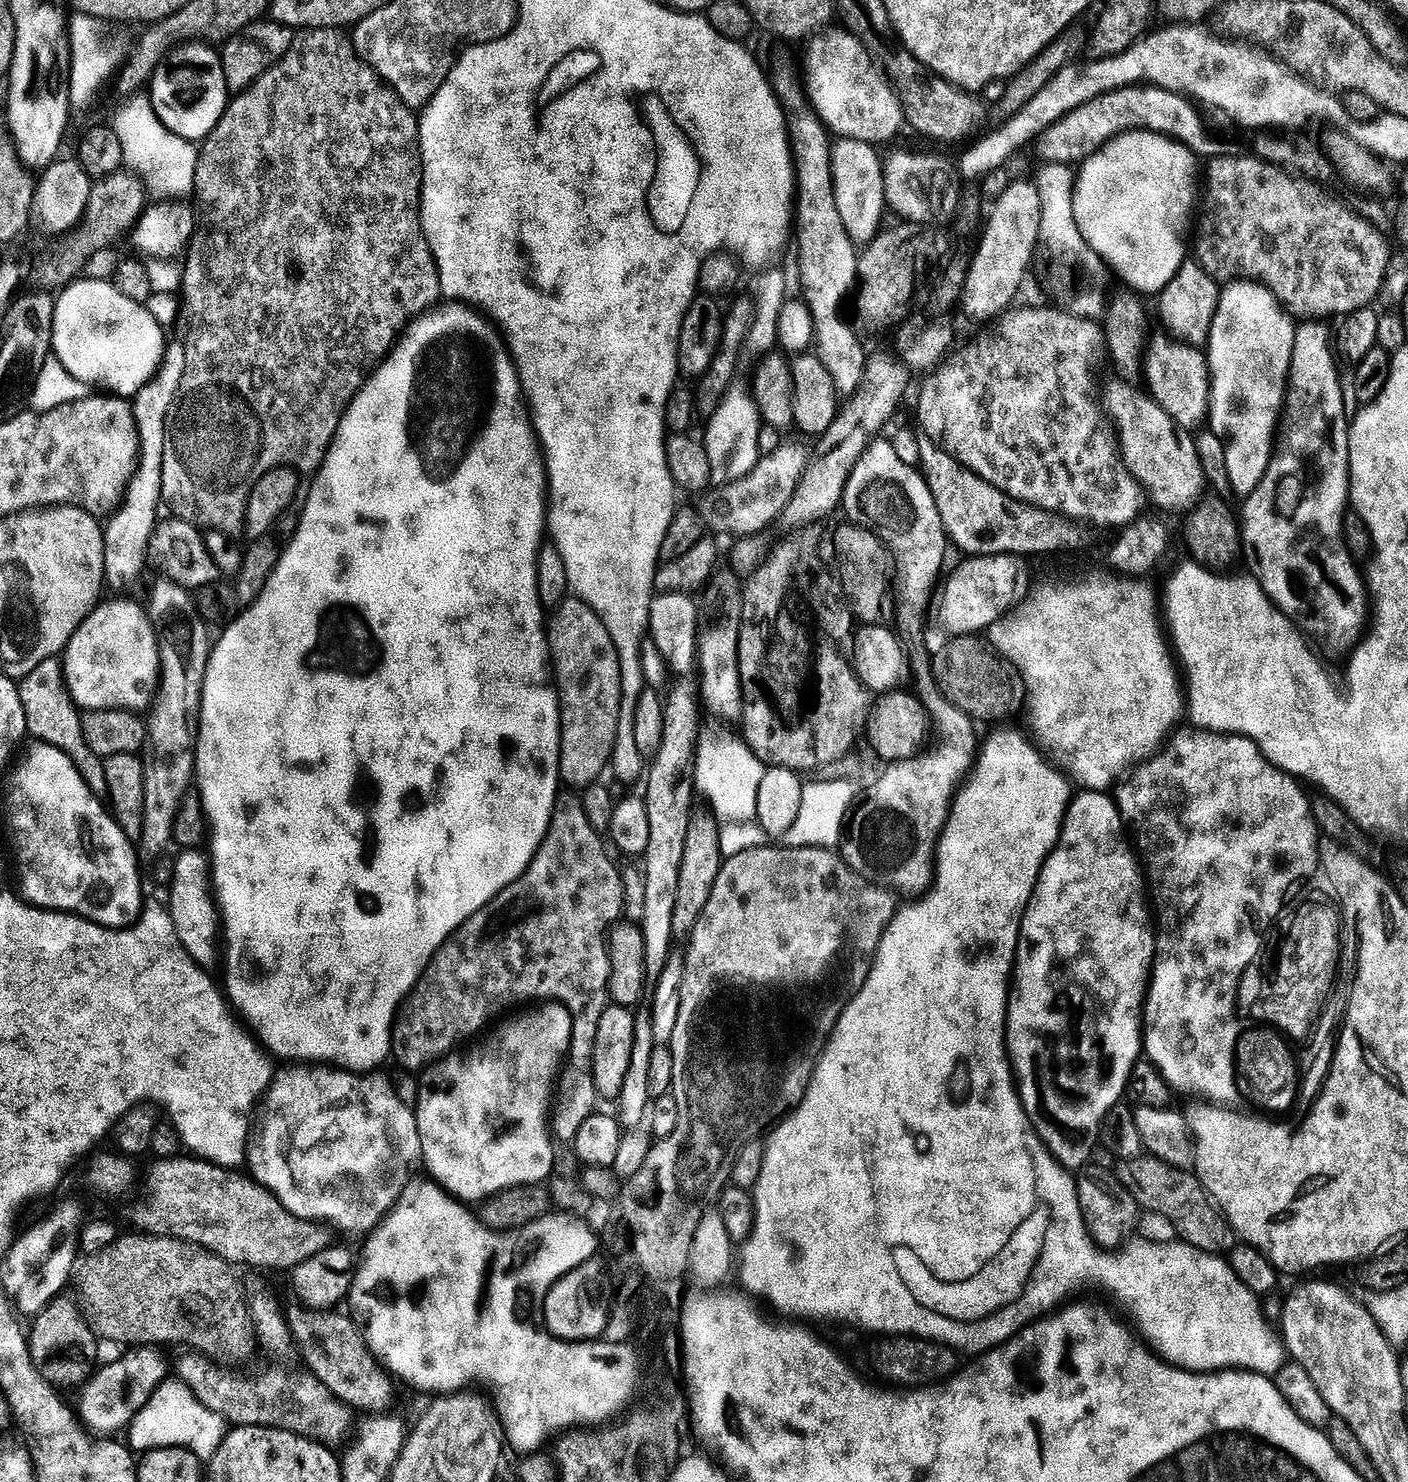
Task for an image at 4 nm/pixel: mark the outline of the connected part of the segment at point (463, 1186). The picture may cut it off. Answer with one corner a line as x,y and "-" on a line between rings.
556,1002
545,1003
536,1010
533,1016
505,1019
499,1025
501,1028
469,1056
453,1054
441,1060
434,1072
436,1081
432,1088
426,1089
420,1096
420,1105
415,1105
414,1125
420,1131
420,1148
432,1171
431,1179
461,1202
484,1202
508,1188
543,1185
544,1179
553,1175
550,1105
554,1100
554,1085
569,1055
574,1017
567,1007

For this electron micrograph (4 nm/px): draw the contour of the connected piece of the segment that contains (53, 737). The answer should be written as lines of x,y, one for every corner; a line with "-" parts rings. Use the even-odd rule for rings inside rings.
63,659
40,663
35,670
30,670
30,674
26,674
24,679
19,681
18,687
22,698
22,710
26,714
28,736
33,741
62,750
62,754
66,754
76,763
78,774
82,774
86,786
90,786
92,793
101,798
107,797
108,783
104,760
95,753
87,741
86,734
83,733
82,712
76,707
72,695
68,693

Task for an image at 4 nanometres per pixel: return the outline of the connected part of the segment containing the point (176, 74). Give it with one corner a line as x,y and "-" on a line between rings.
198,42
198,64
190,62
190,46
177,47
167,57
166,63
156,69
150,81
151,88
150,107
156,112
161,123
176,136
193,142
203,142
208,139
211,132
218,126
219,120
228,108
230,101
230,93
226,86
226,74
222,70
222,62
220,61
220,52
217,49
212,49
212,46
205,46
200,42

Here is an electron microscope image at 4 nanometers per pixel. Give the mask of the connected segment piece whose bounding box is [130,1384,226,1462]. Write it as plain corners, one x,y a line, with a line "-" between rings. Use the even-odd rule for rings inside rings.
165,1385
158,1393
160,1420
133,1420
130,1447
136,1454
151,1452
153,1448
188,1448
202,1462
207,1462
212,1459
218,1446
222,1446
226,1435
226,1423
218,1414
200,1404
198,1398
185,1385
175,1385

